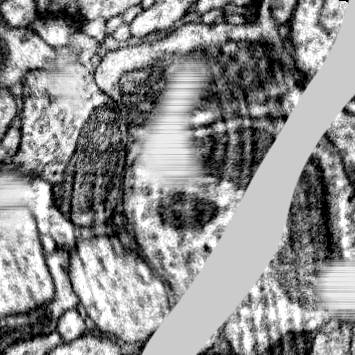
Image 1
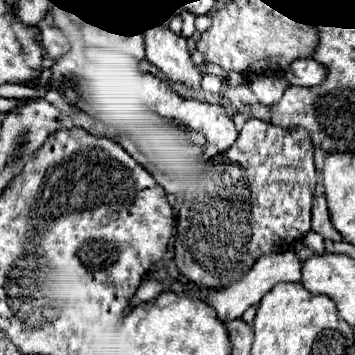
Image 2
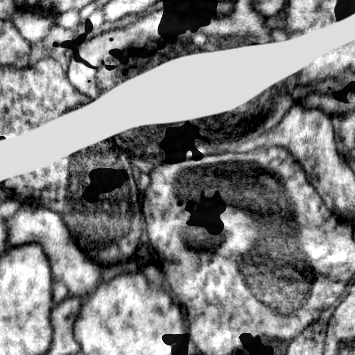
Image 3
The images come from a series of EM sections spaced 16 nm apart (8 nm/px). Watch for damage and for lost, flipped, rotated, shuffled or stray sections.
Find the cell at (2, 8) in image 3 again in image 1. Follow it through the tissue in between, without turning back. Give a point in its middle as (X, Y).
(17, 9)

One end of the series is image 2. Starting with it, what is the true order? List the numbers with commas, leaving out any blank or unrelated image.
2, 3, 1

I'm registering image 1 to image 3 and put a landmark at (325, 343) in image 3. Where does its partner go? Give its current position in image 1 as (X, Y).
(352, 333)

